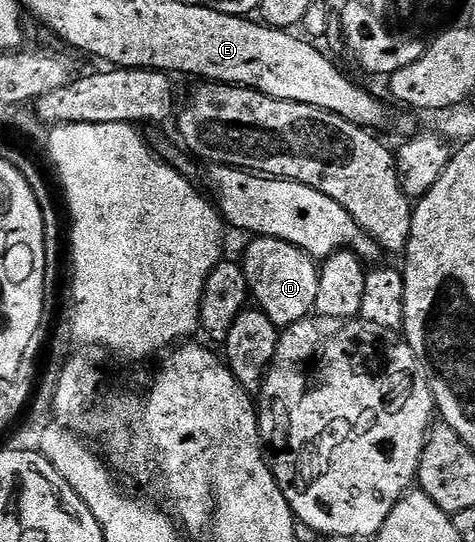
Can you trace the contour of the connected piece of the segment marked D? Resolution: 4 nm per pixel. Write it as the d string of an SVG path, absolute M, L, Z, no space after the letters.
M277 237L252 238L241 266L248 281L250 296L278 329L306 320L316 308L320 273L316 260L301 248Z

